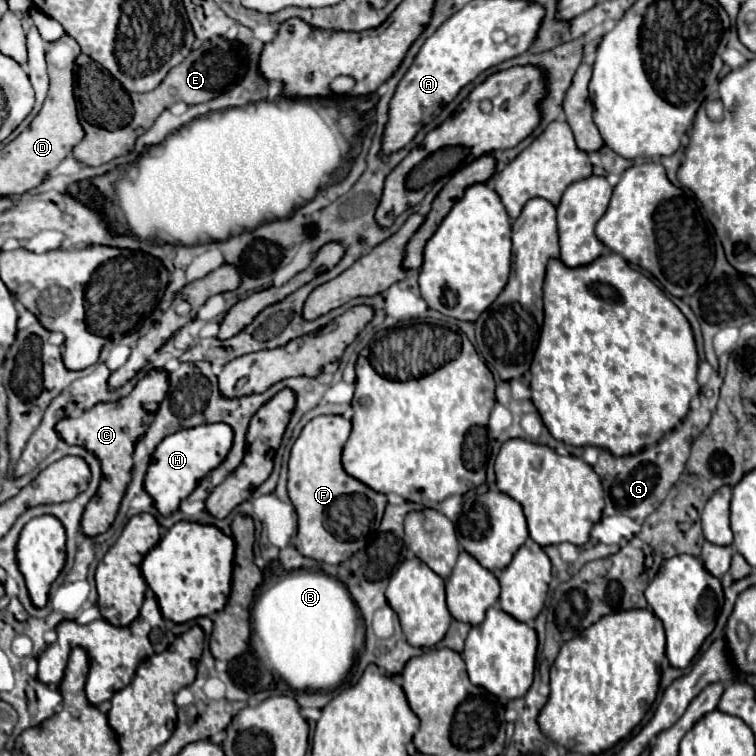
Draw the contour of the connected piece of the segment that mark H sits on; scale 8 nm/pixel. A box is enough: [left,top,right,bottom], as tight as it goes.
[145,422,233,516]

